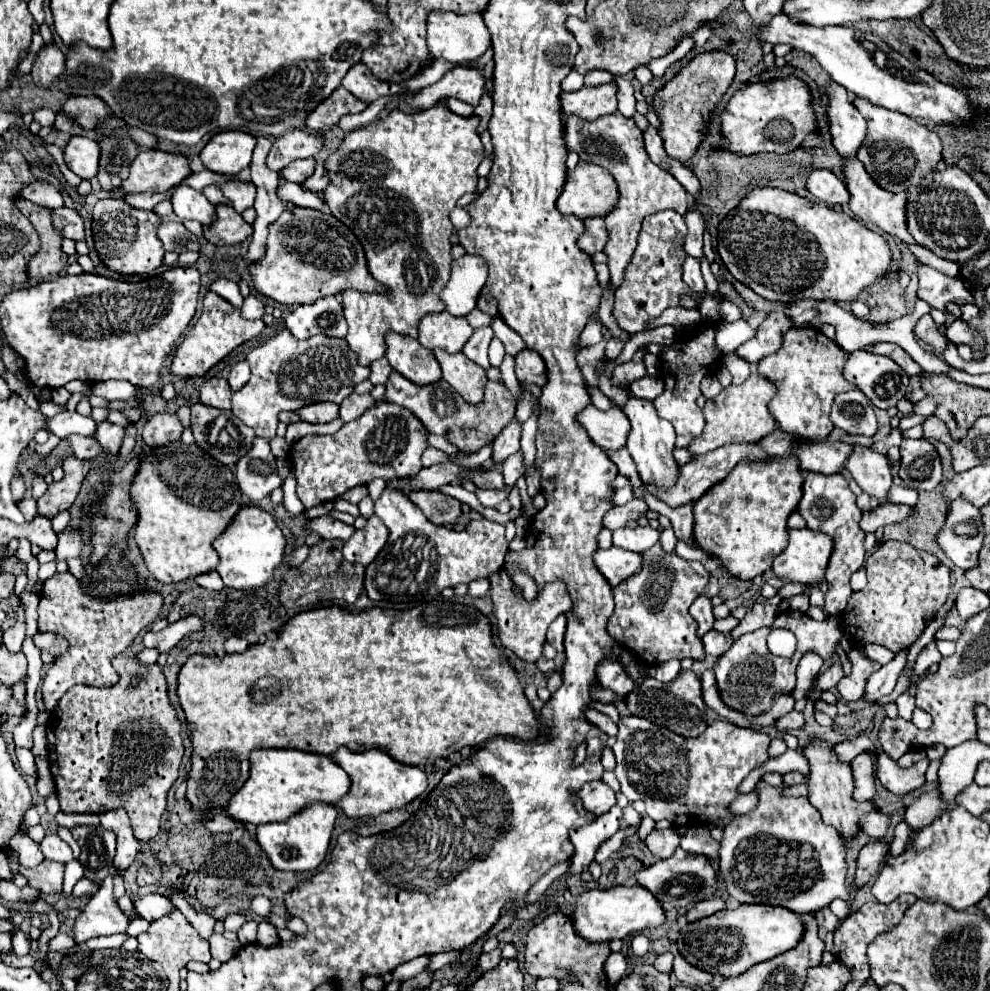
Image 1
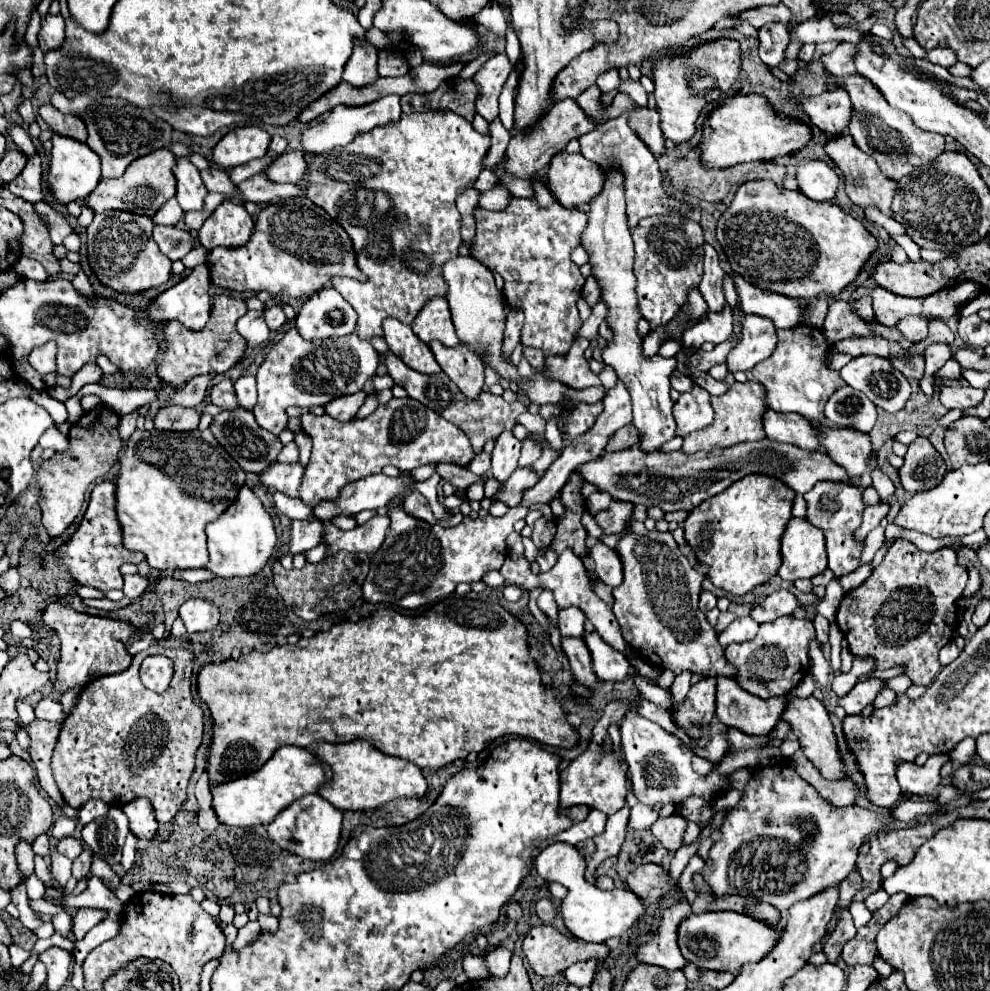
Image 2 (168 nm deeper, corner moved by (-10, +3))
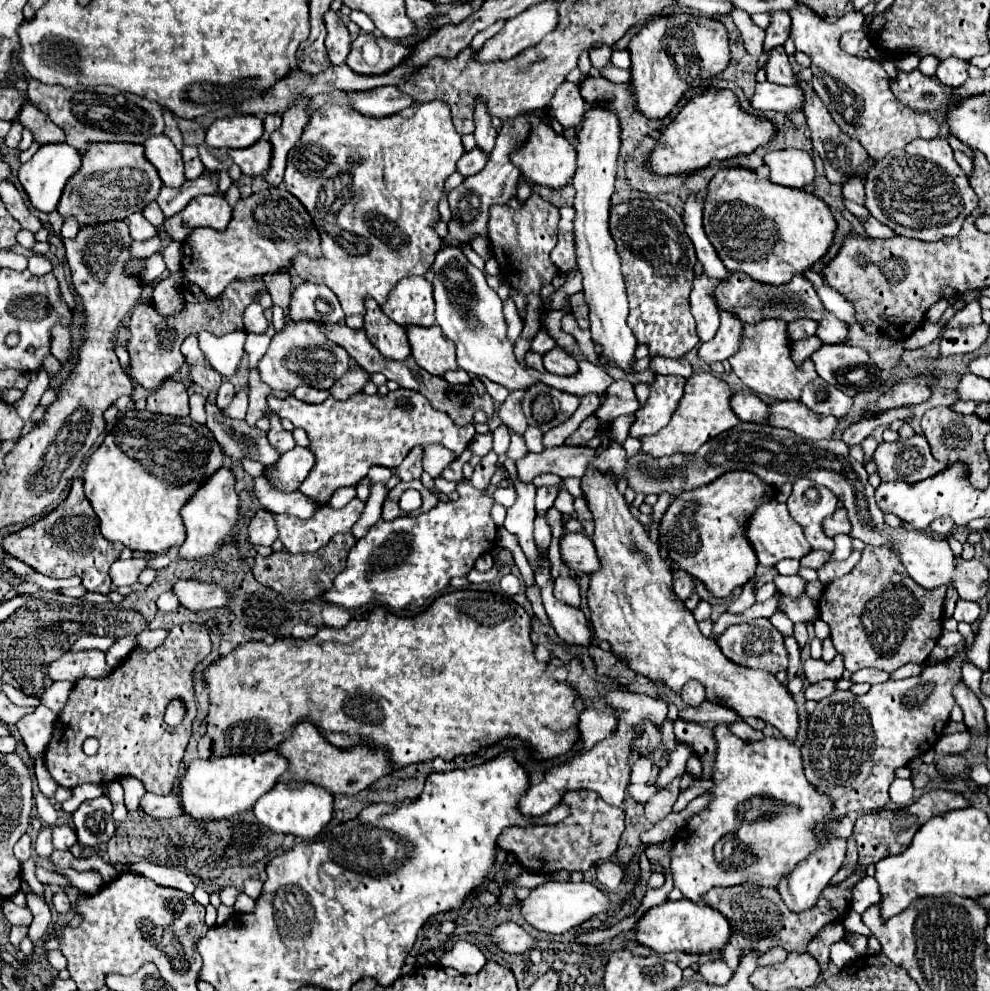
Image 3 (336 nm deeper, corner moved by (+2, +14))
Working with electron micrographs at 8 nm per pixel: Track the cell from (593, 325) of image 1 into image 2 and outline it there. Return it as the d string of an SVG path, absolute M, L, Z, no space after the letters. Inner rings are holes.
M576 339L574 345L570 347L568 355L548 357L548 367L542 373L548 377L554 377L574 389L586 389L586 387L600 385L598 375L594 375L590 371L588 361L584 357L584 351L588 349L588 345L590 345L588 339Z

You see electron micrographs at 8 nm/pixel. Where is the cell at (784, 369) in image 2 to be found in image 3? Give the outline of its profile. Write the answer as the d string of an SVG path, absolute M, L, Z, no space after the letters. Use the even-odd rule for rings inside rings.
M766 318L756 324L744 326L744 340L740 352L736 352L728 362L734 374L758 396L770 400L800 400L802 388L812 382L818 374L812 360L804 360L800 366L794 364L790 356L792 340L788 338L788 324L784 320Z

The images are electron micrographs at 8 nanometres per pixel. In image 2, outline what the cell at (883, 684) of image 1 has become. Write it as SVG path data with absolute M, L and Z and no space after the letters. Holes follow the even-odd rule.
M870 679L870 681L862 681L862 683L856 683L856 687L838 699L838 705L844 707L844 711L848 715L854 715L854 713L860 713L866 705L870 705L878 691L884 689L884 681L882 679Z

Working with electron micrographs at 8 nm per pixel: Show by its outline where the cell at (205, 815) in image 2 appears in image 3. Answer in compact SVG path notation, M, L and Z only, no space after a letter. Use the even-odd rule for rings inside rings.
M146 792L144 800L140 800L140 808L154 818L176 818L176 816L184 814L184 808L180 804L178 794L156 796L156 794Z

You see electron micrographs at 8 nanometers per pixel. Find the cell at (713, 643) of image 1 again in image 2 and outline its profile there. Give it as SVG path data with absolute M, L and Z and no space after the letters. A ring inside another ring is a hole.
M746 615L746 617L738 617L730 623L730 627L718 635L718 641L722 647L730 645L730 643L742 643L742 641L748 641L752 639L752 635L758 633L758 623Z

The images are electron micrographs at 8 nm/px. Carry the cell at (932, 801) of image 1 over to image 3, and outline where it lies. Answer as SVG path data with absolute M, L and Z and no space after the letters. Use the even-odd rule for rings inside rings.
M716 724L714 726L714 736L716 736L716 742L718 742L718 754L716 754L716 764L714 764L714 782L716 786L710 790L714 794L710 806L706 810L702 810L700 814L692 816L684 828L678 832L678 836L674 838L674 848L672 848L672 874L674 874L674 886L692 902L700 902L702 896L712 888L712 886L736 886L736 884L756 884L756 886L766 886L766 888L776 888L780 884L780 880L784 876L788 876L808 854L812 854L818 846L820 846L820 840L816 840L816 826L820 822L826 824L826 834L828 836L836 836L836 838L849 838L852 834L852 828L854 828L854 822L848 818L848 816L842 816L842 818L832 818L832 810L834 810L834 804L832 804L832 798L826 794L826 792L820 792L816 786L812 786L804 774L804 762L802 762L802 756L800 756L800 750L790 742L790 740L784 740L784 738L772 738L772 736L766 736L764 740L760 742L744 742L740 738L736 738L734 734L728 732L728 726L726 724Z

